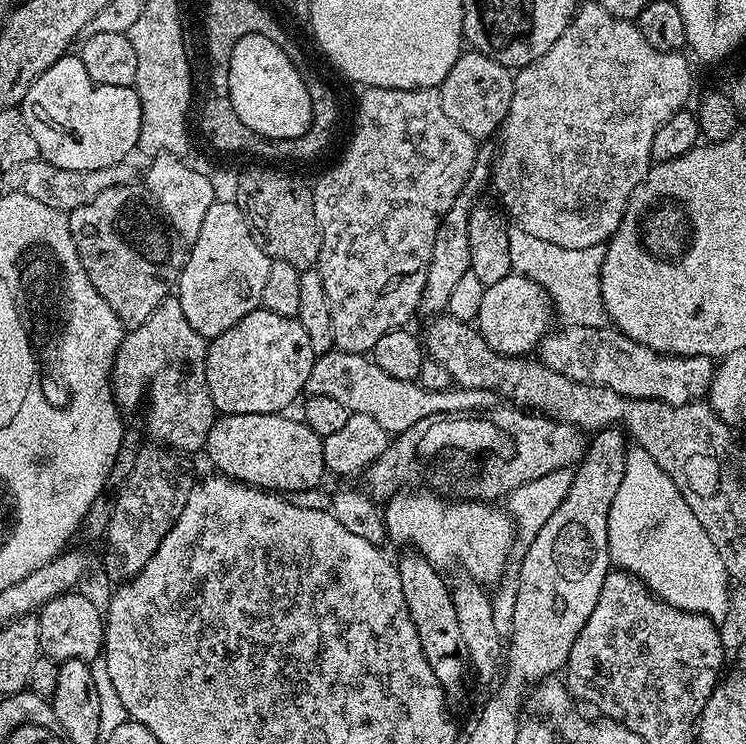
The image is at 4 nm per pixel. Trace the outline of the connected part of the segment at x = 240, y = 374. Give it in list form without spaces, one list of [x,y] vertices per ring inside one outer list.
[[[258,307],[250,314],[246,314],[237,324],[230,326],[230,330],[226,330],[222,334],[211,337],[208,344],[208,353],[206,354],[206,382],[210,386],[210,394],[212,401],[216,407],[217,413],[220,414],[270,414],[271,412],[283,413],[288,410],[288,407],[295,402],[296,399],[301,399],[300,391],[303,393],[308,387],[308,379],[310,378],[310,370],[316,361],[314,350],[310,350],[310,337],[306,334],[306,330],[302,330],[300,321],[291,317],[283,316],[282,314],[274,314],[270,310]]]

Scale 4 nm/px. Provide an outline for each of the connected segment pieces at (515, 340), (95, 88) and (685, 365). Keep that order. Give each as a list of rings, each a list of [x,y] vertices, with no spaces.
[[[511,274],[502,278],[500,282],[485,287],[482,306],[478,310],[476,320],[478,330],[494,351],[504,356],[523,357],[545,339],[552,316],[554,320],[554,309],[543,288],[538,287],[530,278]]]
[[[76,54],[62,55],[45,69],[26,90],[18,111],[34,138],[37,153],[62,170],[102,170],[106,166],[125,163],[129,159],[128,155],[138,148],[143,114],[135,87],[95,84],[90,74],[86,74],[86,66]]]
[[[573,324],[564,326],[561,332],[554,332],[539,345],[538,360],[558,374],[575,378],[580,384],[597,384],[600,388],[609,388],[635,400],[662,400],[671,404],[703,401],[712,384],[714,360],[711,356],[666,356],[663,352],[655,352],[653,348],[634,342],[612,326],[587,328]]]

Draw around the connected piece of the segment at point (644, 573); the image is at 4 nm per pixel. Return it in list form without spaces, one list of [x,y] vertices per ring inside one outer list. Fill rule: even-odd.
[[[639,446],[629,447],[622,486],[618,486],[618,494],[614,494],[614,506],[610,506],[608,554],[617,569],[638,577],[660,600],[665,600],[682,614],[696,613],[699,616],[721,618],[730,610],[730,577],[710,534],[706,534],[702,522],[698,522],[694,510],[670,474],[666,474],[666,470],[654,462],[652,455]]]

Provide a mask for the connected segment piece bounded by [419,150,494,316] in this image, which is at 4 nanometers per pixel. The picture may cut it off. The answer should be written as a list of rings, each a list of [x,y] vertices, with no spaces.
[[[484,150],[477,151],[476,164],[472,168],[470,178],[466,186],[454,198],[454,206],[444,216],[444,221],[438,226],[438,234],[434,240],[434,250],[430,254],[430,266],[426,270],[426,286],[422,290],[419,311],[429,316],[441,315],[447,309],[450,302],[450,294],[454,291],[454,286],[460,281],[467,272],[471,272],[471,250],[470,237],[467,234],[467,226],[473,208],[477,206],[480,195],[484,192],[484,187],[489,187],[490,181],[494,176],[494,168],[490,163],[490,156]]]

